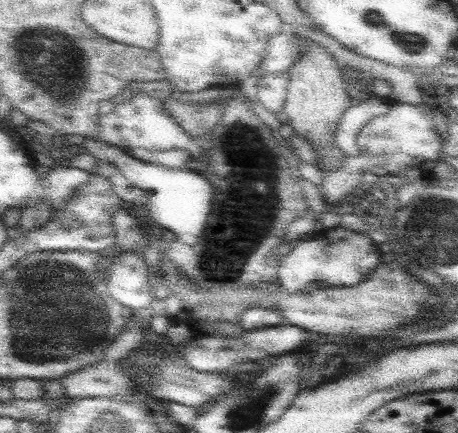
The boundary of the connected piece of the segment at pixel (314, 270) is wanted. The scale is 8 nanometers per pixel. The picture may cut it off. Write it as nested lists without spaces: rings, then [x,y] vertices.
[[[342,226],[324,229],[310,240],[299,240],[290,251],[283,252],[278,276],[280,286],[287,293],[305,291],[309,282],[329,284],[329,287],[353,286],[381,264],[379,246],[367,236],[367,232],[356,232]]]

